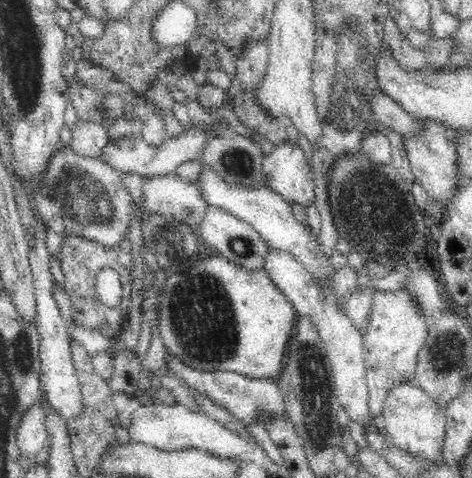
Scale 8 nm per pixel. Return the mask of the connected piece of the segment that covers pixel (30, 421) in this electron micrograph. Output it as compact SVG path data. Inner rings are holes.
M40 405L28 407L18 423L17 444L21 457L36 456L44 448L48 437L43 407Z

